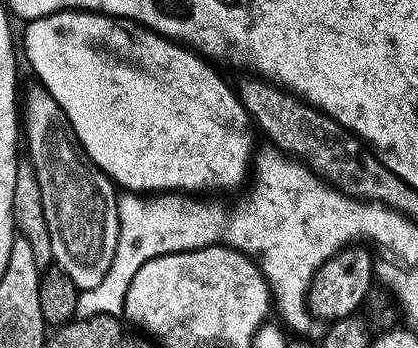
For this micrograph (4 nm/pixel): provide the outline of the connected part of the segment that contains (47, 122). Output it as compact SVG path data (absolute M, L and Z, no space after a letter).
M33 84L23 94L23 142L24 145L29 145L27 161L35 168L39 188L43 188L43 212L47 212L47 229L51 231L51 252L56 269L63 271L76 284L78 291L101 290L105 285L105 277L115 264L121 222L115 217L111 202L109 206L108 200L101 195L101 190L93 179L94 171L83 157L77 139L73 137L73 129L63 108L59 108L51 92L40 84Z

